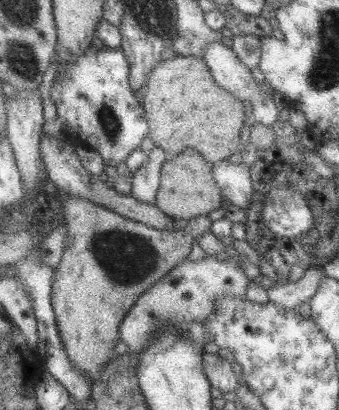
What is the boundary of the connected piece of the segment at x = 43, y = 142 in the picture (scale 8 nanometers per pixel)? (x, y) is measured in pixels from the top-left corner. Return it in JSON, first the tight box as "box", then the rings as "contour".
{"box":[39,134,180,231],"contour":[[[42,134],[39,141],[39,155],[44,163],[47,179],[53,185],[61,189],[70,196],[84,198],[92,203],[96,203],[116,214],[122,215],[127,219],[137,223],[152,227],[156,230],[170,231],[180,229],[180,224],[171,225],[171,218],[160,211],[153,203],[148,204],[134,199],[131,195],[119,194],[113,187],[107,187],[98,176],[88,173],[80,163],[78,155],[74,152],[74,146],[71,144],[64,145],[62,141],[50,135]]]}

